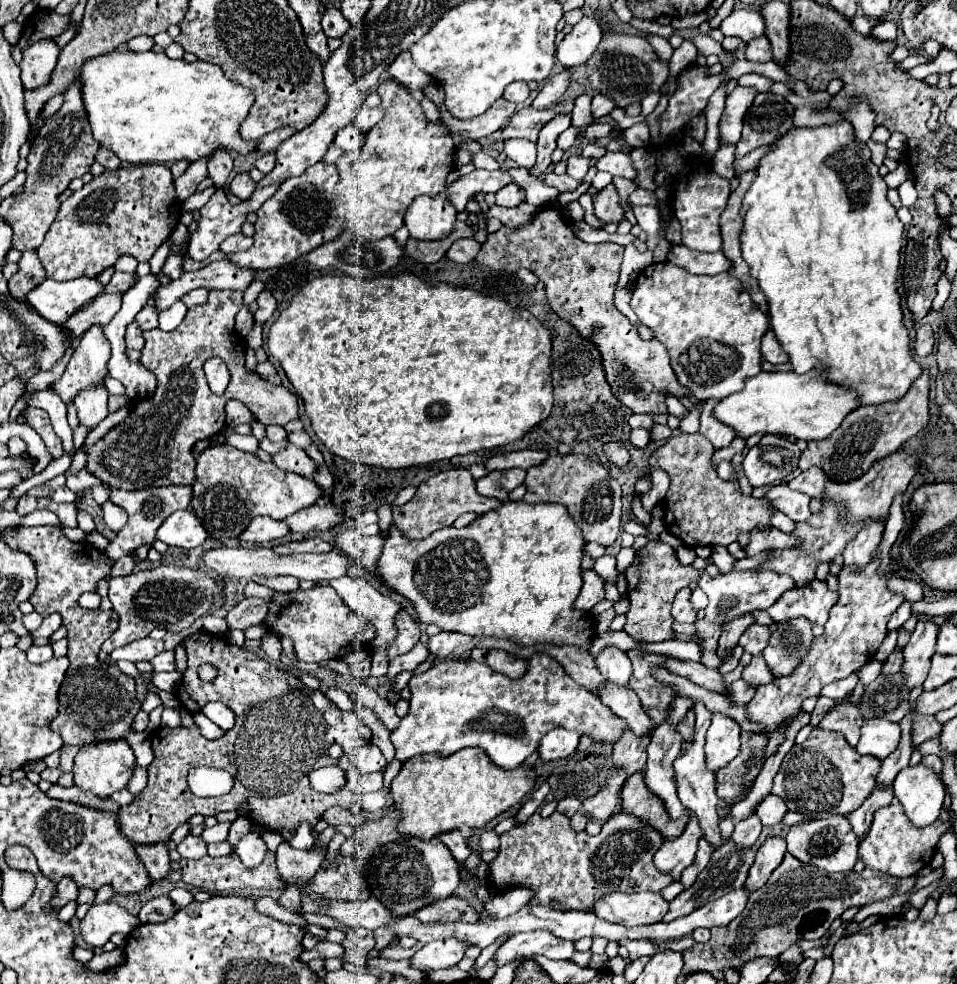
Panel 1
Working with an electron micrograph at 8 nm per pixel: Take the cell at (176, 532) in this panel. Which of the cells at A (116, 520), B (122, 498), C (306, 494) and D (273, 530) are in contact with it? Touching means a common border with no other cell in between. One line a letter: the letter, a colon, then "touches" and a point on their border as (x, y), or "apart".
A: apart
B: touches (167, 517)
C: touches (200, 521)
D: apart

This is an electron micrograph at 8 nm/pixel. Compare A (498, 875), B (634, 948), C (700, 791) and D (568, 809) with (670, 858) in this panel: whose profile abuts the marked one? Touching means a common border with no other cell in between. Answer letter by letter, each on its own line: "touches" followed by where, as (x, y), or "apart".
A: touches (657, 867)
B: apart
C: touches (699, 824)
D: apart

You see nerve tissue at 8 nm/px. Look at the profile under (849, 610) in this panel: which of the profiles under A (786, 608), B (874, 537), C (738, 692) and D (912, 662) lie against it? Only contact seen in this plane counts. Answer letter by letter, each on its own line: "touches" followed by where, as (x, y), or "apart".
A: touches (831, 608)
B: touches (866, 564)
C: touches (754, 695)
D: apart

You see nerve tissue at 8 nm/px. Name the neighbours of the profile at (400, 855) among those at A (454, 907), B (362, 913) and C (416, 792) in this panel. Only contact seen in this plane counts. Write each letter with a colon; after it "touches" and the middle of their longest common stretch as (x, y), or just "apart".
A: touches (432, 902)
B: touches (383, 904)
C: touches (410, 834)

